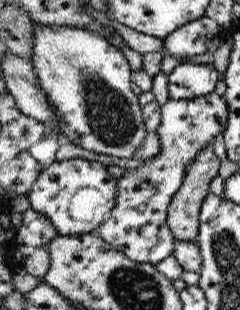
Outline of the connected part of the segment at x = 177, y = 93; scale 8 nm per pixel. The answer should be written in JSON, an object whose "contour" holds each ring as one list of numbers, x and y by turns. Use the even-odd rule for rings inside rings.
{"contour":[[181,63,170,74,171,97,185,101,207,97,216,90,220,78,213,64]]}

